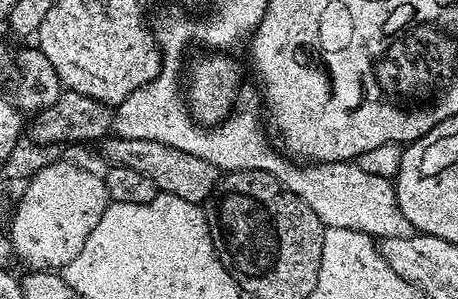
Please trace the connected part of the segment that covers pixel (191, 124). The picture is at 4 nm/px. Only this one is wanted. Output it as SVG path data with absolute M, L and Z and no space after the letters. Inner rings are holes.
M159 75L154 81L134 89L134 93L130 93L130 97L126 97L126 101L115 108L112 131L122 139L145 139L174 145L174 149L202 157L221 169L279 172L281 152L268 144L262 119L260 124L260 119L254 112L239 111L229 115L215 127L203 126L193 119L188 109L178 75Z

